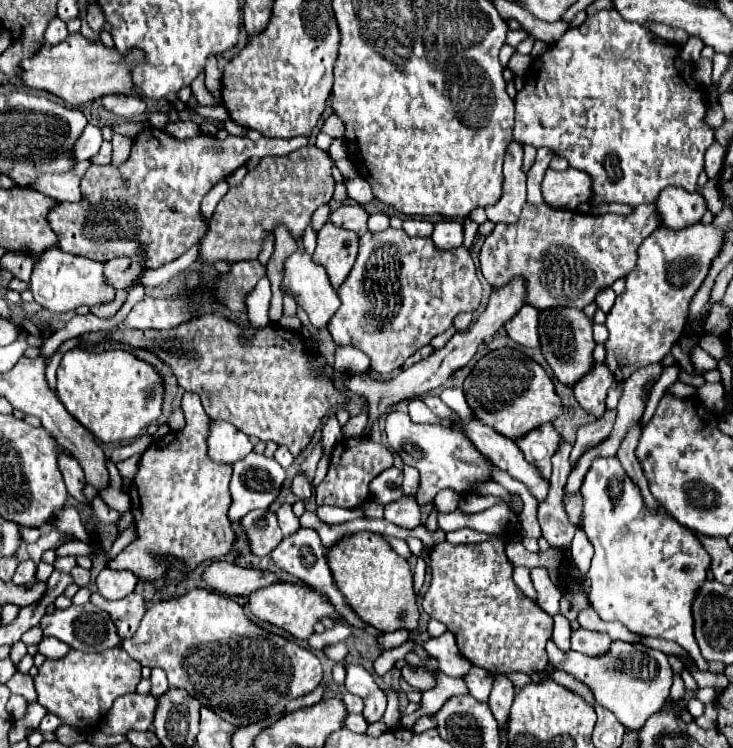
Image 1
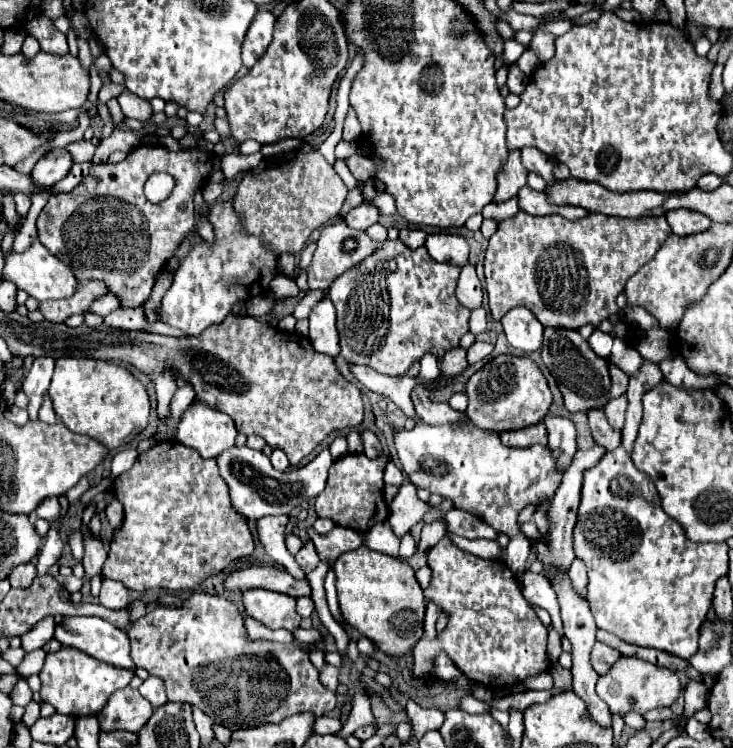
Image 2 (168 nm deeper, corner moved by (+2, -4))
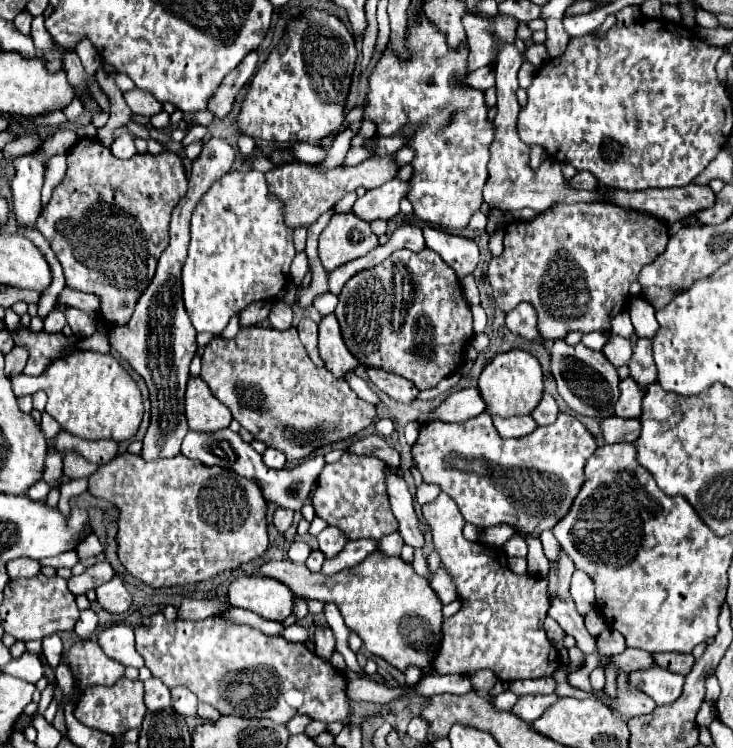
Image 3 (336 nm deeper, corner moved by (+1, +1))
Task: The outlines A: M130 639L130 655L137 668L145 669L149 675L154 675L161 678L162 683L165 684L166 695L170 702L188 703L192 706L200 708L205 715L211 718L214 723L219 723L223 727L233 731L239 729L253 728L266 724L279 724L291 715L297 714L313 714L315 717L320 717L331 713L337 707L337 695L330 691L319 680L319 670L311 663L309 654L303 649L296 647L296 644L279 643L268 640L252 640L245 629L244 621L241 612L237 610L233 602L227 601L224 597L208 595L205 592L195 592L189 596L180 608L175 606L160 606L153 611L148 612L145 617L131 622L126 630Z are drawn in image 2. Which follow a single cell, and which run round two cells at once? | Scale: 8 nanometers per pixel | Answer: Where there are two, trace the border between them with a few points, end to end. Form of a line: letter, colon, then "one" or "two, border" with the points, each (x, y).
A: one

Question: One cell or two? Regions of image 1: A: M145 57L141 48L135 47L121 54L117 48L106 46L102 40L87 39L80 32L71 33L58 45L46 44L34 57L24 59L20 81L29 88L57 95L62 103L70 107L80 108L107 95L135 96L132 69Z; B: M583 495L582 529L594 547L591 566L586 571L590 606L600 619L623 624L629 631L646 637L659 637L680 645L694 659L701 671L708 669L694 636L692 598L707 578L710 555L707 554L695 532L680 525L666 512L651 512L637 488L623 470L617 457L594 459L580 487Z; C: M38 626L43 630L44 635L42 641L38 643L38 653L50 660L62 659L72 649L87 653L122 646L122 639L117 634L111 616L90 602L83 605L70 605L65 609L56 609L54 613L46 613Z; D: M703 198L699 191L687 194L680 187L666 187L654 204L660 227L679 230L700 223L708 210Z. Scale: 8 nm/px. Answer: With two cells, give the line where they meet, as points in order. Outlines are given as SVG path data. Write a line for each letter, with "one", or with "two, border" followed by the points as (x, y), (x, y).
A: one
B: one
C: two, border (44, 636), (54, 636), (62, 640), (71, 649)
D: one

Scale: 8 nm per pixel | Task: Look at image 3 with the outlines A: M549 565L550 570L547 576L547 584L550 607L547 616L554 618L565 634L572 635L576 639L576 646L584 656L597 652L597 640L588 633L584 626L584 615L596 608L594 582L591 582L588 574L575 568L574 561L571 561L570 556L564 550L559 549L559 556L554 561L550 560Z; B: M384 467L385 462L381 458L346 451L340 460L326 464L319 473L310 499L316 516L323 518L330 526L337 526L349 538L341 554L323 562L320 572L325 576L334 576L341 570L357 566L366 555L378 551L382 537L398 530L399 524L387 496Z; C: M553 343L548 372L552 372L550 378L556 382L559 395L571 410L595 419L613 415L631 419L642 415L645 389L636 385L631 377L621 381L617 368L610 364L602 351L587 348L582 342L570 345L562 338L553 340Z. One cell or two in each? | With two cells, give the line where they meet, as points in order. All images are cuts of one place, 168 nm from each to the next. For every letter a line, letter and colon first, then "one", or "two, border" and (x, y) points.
A: two, border (576, 568), (570, 578), (569, 591), (575, 608), (583, 616)
B: two, border (349, 540), (369, 537), (375, 538), (378, 541)
C: two, border (621, 381), (618, 384), (619, 394), (613, 405), (614, 414)

